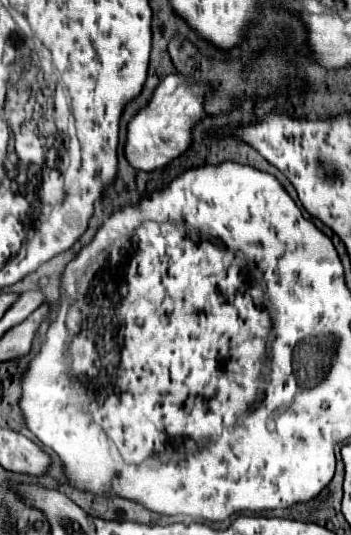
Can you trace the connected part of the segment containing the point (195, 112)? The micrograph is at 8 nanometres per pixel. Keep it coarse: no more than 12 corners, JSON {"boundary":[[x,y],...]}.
{"boundary":[[167,75],[127,127],[125,157],[165,167],[191,143],[207,85]]}

